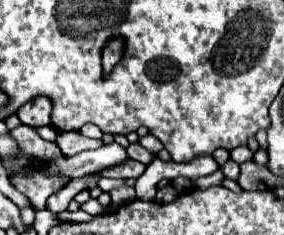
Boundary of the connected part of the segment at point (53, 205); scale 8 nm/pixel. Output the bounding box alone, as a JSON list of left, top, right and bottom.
[48,178,98,212]

